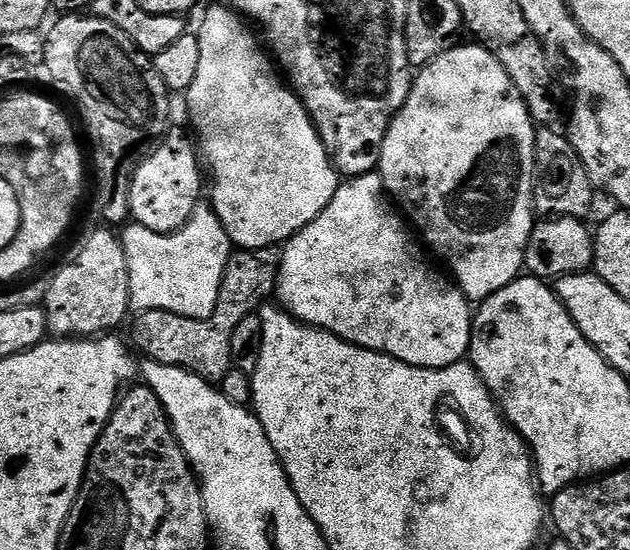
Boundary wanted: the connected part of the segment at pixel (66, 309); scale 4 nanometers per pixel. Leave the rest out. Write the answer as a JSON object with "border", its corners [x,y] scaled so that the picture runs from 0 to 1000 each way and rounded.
{"border":[[[175,415],[151,416],[113,475],[71,525],[75,604],[94,616],[143,616],[183,602],[208,562],[205,485],[195,440]]]}

